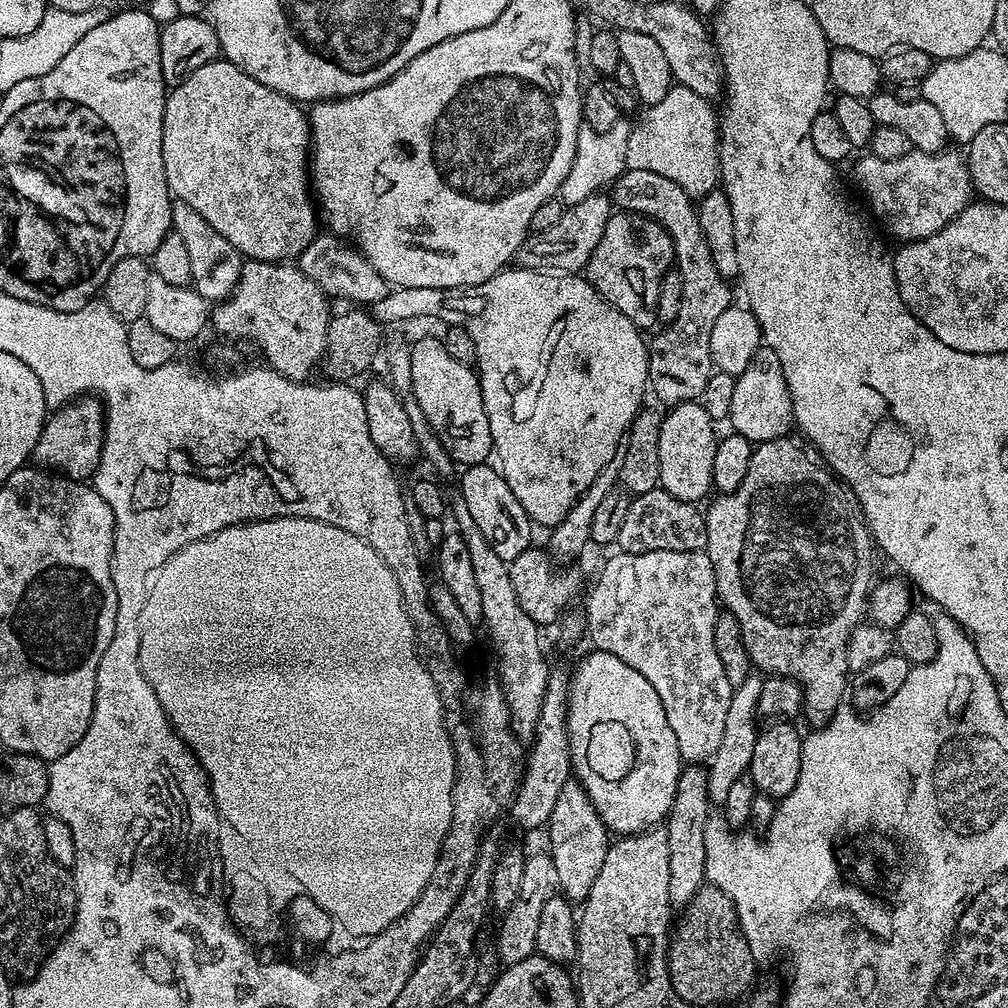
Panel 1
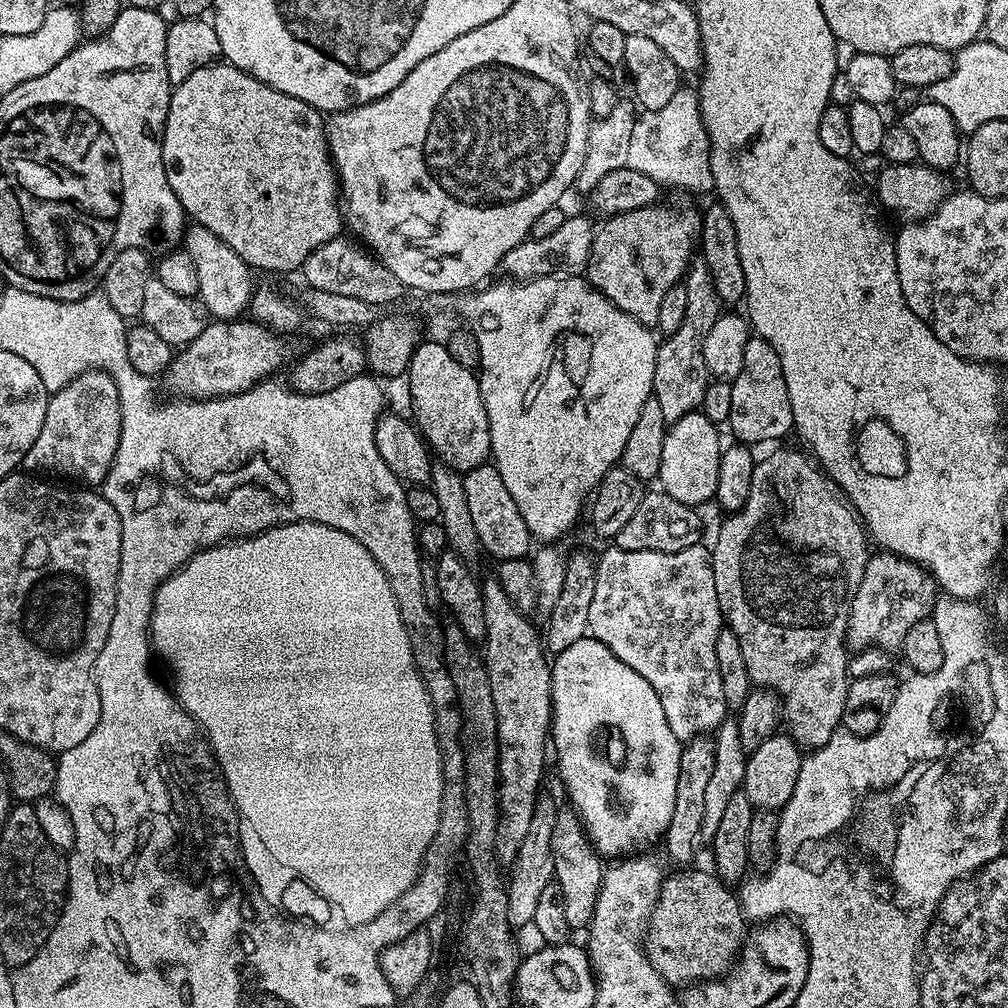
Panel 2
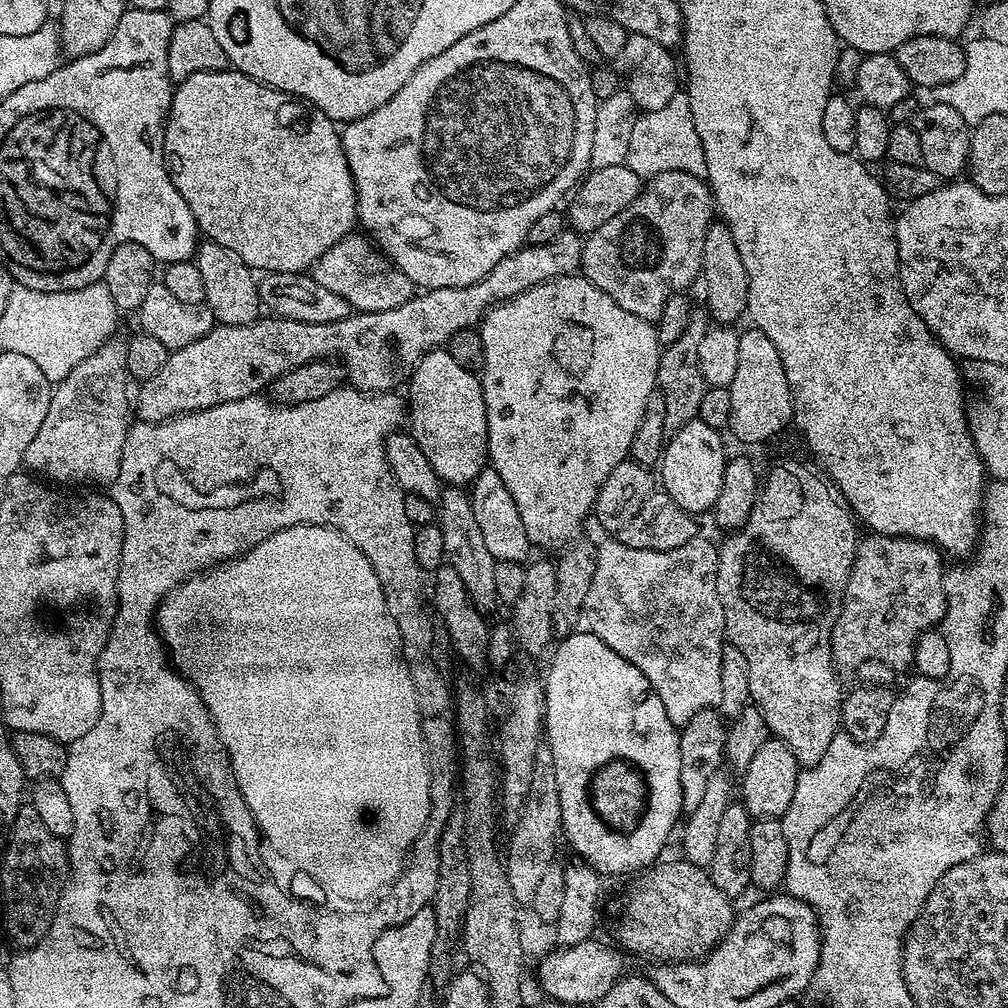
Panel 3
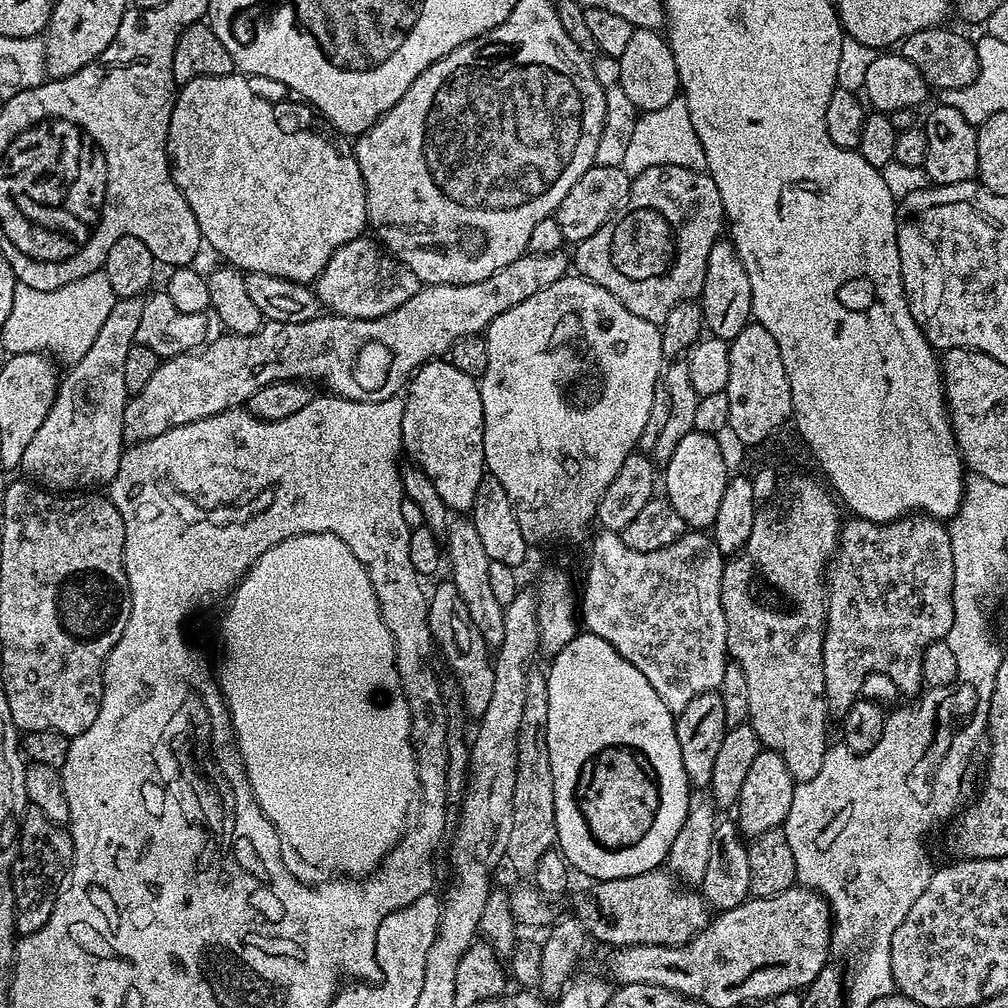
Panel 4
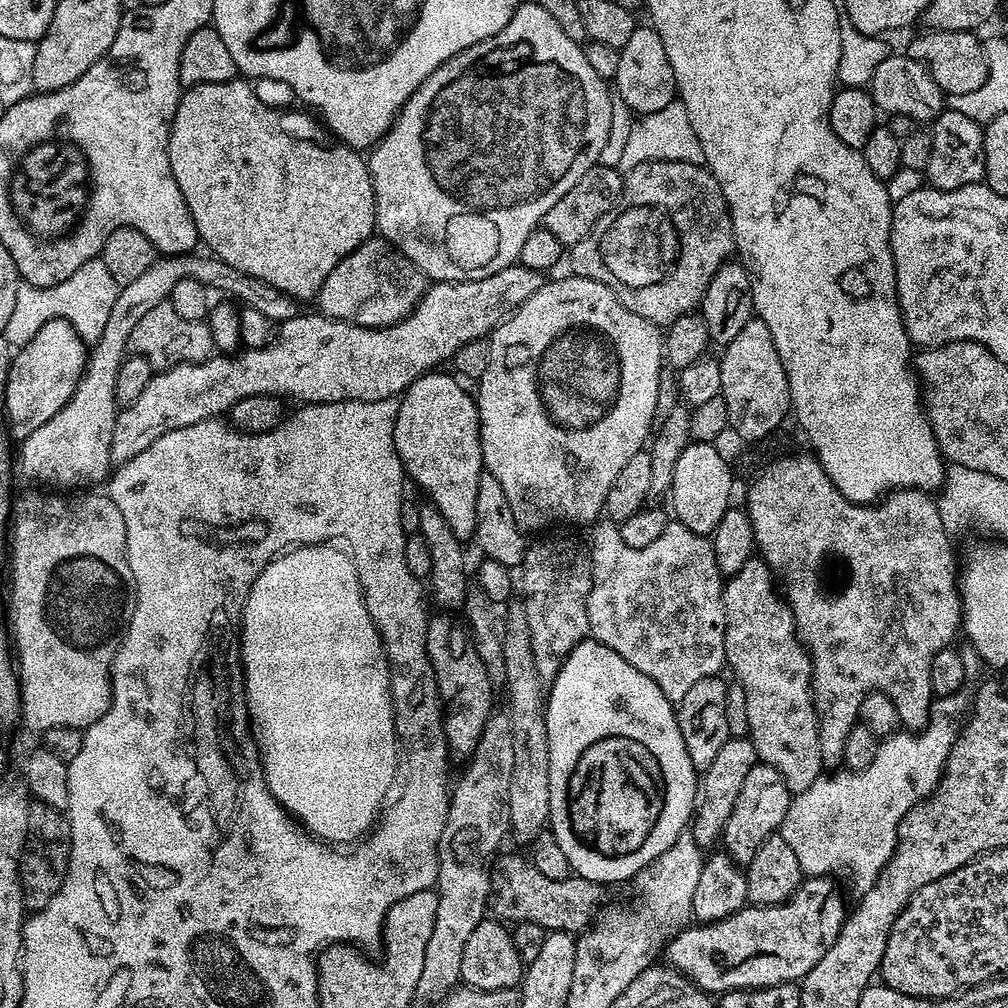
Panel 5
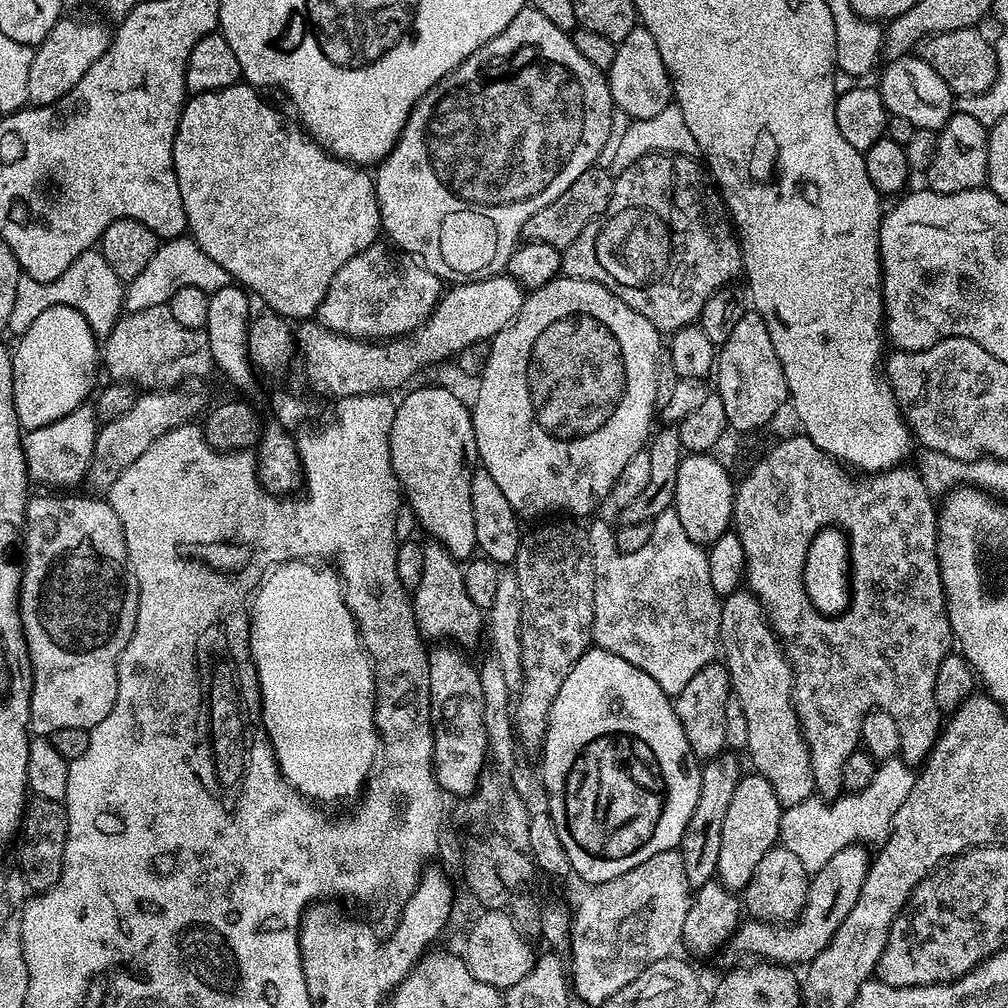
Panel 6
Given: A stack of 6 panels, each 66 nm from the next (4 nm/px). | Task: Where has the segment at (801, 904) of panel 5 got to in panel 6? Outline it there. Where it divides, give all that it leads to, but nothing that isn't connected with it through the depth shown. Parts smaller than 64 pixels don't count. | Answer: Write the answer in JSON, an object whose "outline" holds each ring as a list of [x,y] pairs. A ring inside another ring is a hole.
{"outline":[[[859,842],[838,850],[838,854],[834,854],[834,858],[826,862],[826,866],[811,873],[805,906],[799,919],[791,923],[745,919],[723,949],[725,962],[732,964],[728,966],[736,966],[744,961],[755,961],[752,959],[757,956],[760,959],[757,961],[767,962],[772,966],[807,965],[826,947],[830,938],[834,938],[838,926],[846,922],[846,914],[854,910],[858,894],[862,894],[862,882],[866,882],[869,863],[869,849]]]}

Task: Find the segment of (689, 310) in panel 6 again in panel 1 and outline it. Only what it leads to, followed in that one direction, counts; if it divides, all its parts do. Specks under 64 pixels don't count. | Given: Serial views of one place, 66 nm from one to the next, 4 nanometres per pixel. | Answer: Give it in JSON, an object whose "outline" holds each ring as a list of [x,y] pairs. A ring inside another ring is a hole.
{"outline":[[[613,211],[610,222],[606,222],[606,230],[602,230],[602,238],[598,246],[594,246],[594,254],[590,254],[590,262],[586,269],[586,278],[630,322],[634,322],[637,328],[647,330],[651,324],[657,323],[656,307],[658,306],[658,290],[664,275],[673,267],[674,253],[672,251],[672,239],[670,234],[651,216],[640,216],[636,212]]]}

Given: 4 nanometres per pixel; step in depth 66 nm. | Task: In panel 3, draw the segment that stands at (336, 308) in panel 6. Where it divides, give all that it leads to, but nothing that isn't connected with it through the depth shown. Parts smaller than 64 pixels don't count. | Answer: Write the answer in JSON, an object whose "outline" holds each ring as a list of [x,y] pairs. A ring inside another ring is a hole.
{"outline":[[[353,234],[334,242],[322,258],[313,264],[310,274],[318,282],[318,286],[326,286],[326,290],[338,294],[357,312],[381,312],[394,306],[402,306],[402,302],[412,299],[414,286],[402,270],[389,260],[367,235]]]}

